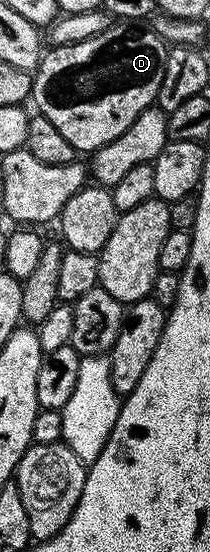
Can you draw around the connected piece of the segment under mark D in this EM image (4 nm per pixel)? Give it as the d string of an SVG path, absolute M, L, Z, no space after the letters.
M115 23L101 37L47 48L43 52L42 61L32 73L32 105L38 108L35 110L41 116L56 126L56 131L60 131L60 135L64 135L64 139L68 139L68 143L72 143L79 154L92 155L100 147L112 143L116 135L124 135L124 131L136 123L138 116L157 102L160 83L164 79L167 48L167 42L153 28L139 27L134 23Z

